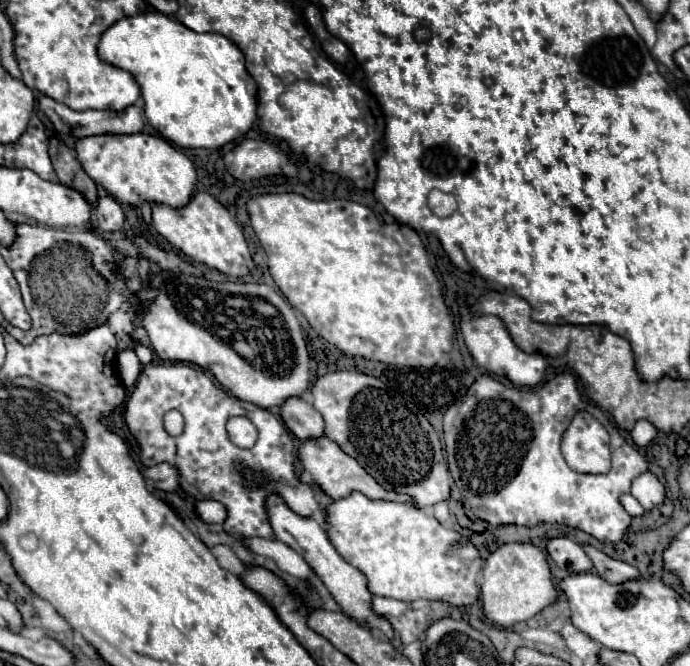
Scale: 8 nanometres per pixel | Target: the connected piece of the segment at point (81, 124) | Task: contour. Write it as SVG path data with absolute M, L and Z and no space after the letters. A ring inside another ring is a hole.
M37 93L37 101L39 101L39 111L45 113L45 117L53 123L55 131L59 135L71 135L73 139L83 139L83 137L91 137L91 135L133 135L143 129L143 117L135 105L117 113L117 111L91 111L91 109L73 111L73 109L65 107L63 103L57 103L55 99L49 99L43 93Z

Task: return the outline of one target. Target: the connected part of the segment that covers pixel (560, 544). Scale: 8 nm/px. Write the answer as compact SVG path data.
M551 539L547 543L549 557L557 563L559 569L565 569L569 573L585 573L593 569L591 559L585 555L583 547L577 545L571 539Z

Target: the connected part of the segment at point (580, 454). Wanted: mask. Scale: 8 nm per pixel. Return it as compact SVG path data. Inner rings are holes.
M585 411L577 413L569 423L561 441L561 453L567 465L577 473L599 475L611 469L609 433Z

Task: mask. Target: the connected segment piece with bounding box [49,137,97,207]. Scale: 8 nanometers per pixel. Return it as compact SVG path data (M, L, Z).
M53 137L49 141L49 155L51 155L53 167L57 171L59 183L69 189L79 191L87 199L87 203L91 207L95 207L97 205L97 187L95 187L93 179L89 175L85 175L75 153L69 147L65 147L57 137Z

